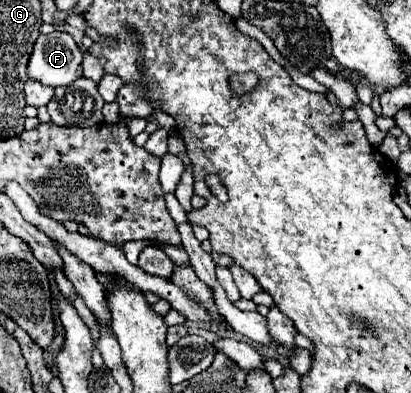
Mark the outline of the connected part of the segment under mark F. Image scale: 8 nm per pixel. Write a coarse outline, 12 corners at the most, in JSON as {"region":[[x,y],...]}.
{"region":[[67,32],[41,34],[27,70],[43,86],[83,76]]}

